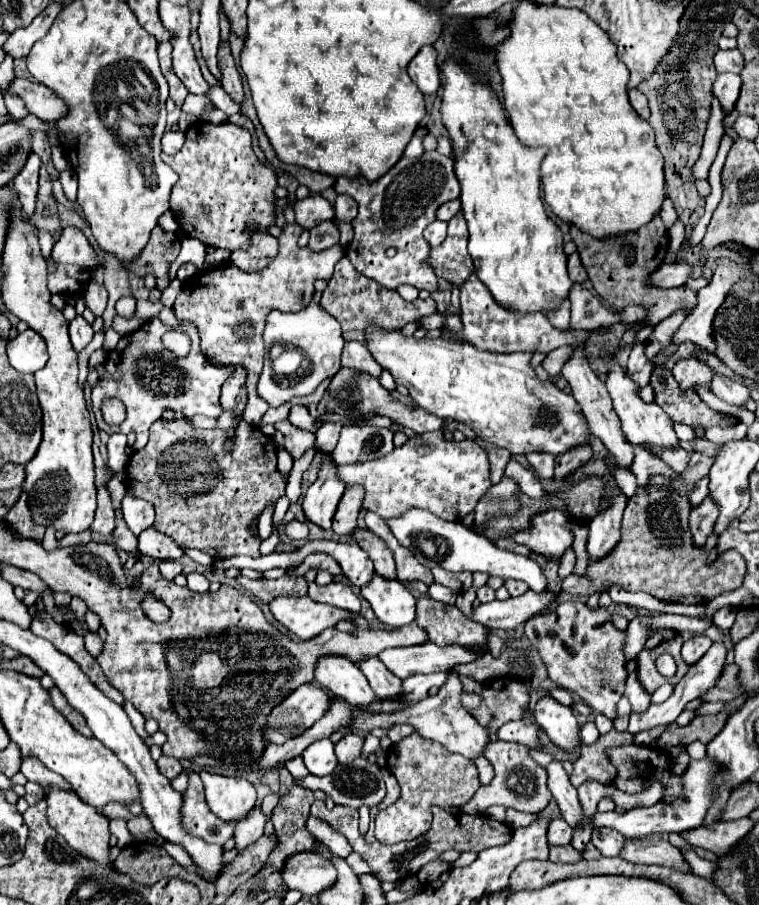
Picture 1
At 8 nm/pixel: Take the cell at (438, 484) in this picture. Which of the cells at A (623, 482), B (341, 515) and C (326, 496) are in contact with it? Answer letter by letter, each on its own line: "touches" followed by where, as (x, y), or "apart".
A: apart
B: touches (360, 487)
C: touches (339, 477)

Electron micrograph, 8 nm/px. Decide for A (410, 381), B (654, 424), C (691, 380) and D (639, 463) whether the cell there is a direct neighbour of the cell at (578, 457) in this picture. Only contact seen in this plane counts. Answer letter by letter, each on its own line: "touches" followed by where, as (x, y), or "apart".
A: touches (571, 449)
B: apart
C: apart
D: apart

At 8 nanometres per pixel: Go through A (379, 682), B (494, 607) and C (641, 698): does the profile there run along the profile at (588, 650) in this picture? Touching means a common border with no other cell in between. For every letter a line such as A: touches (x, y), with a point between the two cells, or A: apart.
A: apart
B: touches (529, 617)
C: touches (624, 684)

